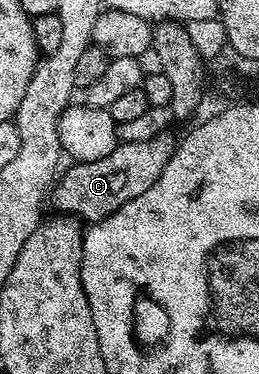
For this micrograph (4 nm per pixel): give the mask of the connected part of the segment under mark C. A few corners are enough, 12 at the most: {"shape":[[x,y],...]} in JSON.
{"shape":[[167,131],[65,167],[57,213],[105,220],[158,182],[178,143]]}

